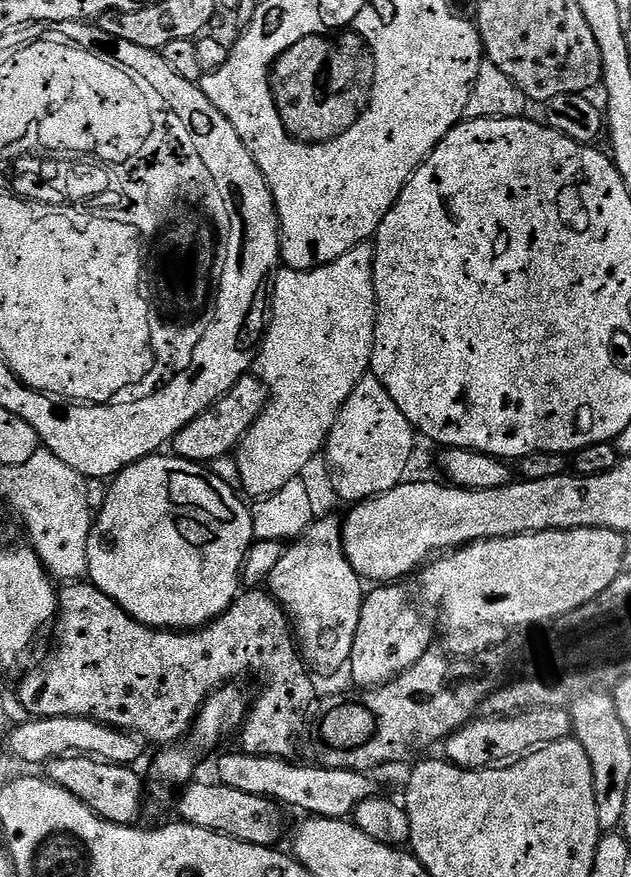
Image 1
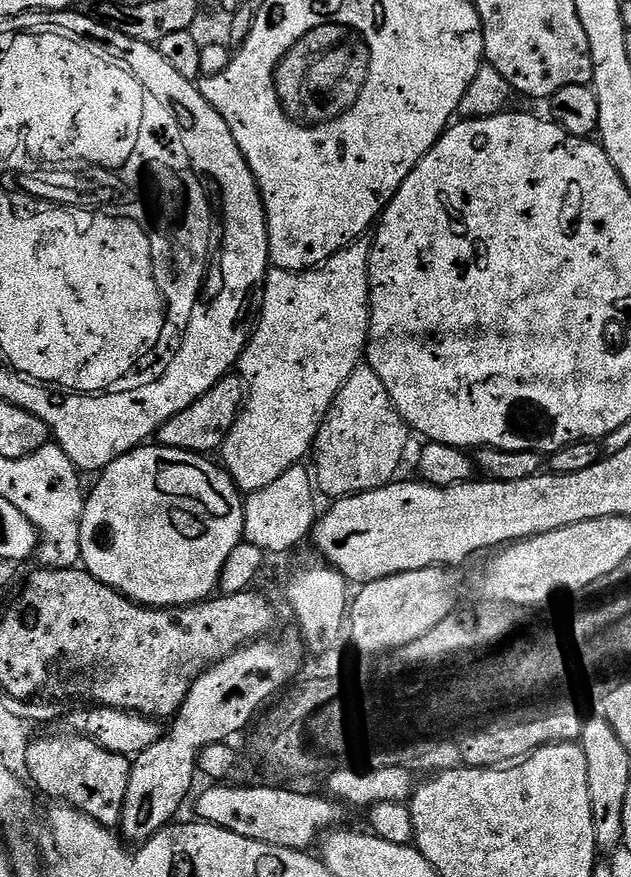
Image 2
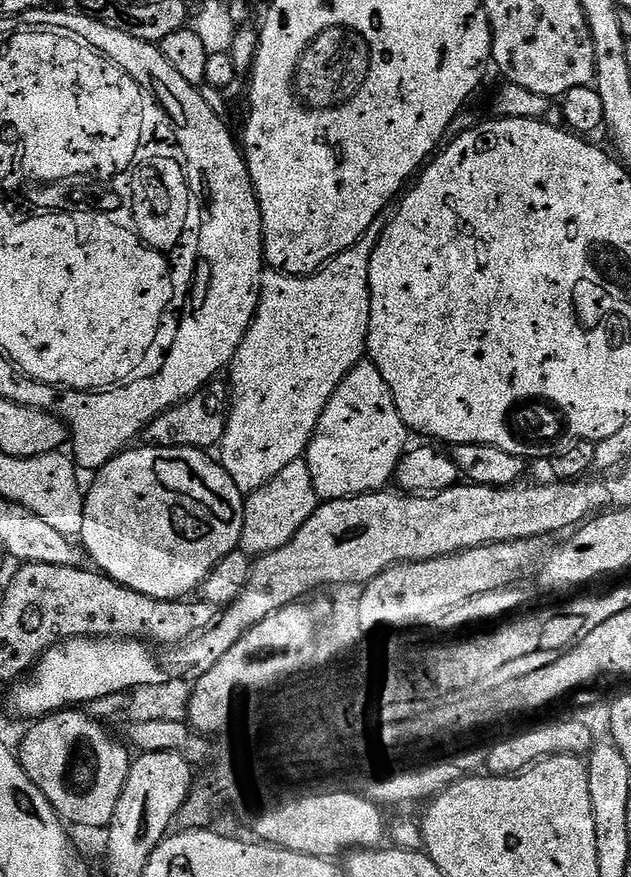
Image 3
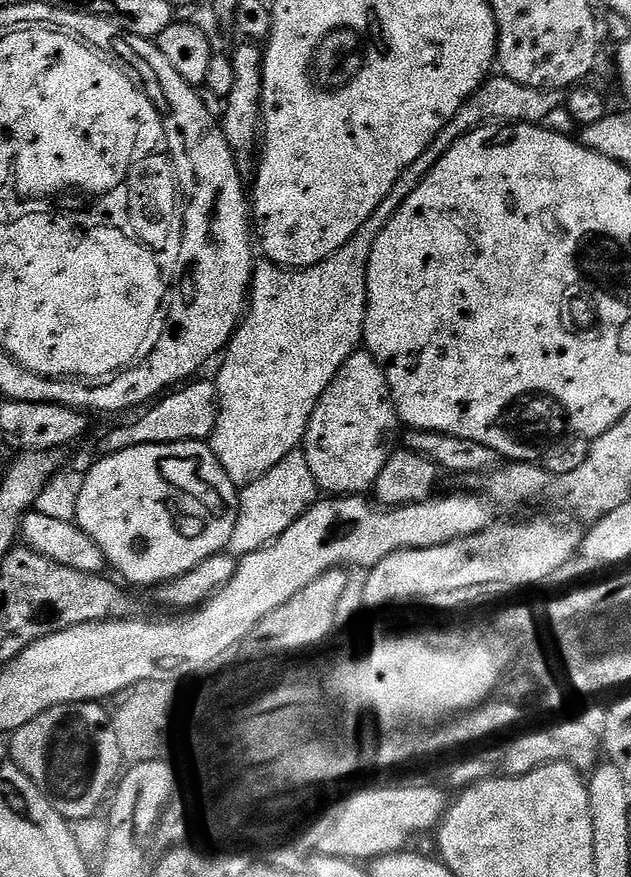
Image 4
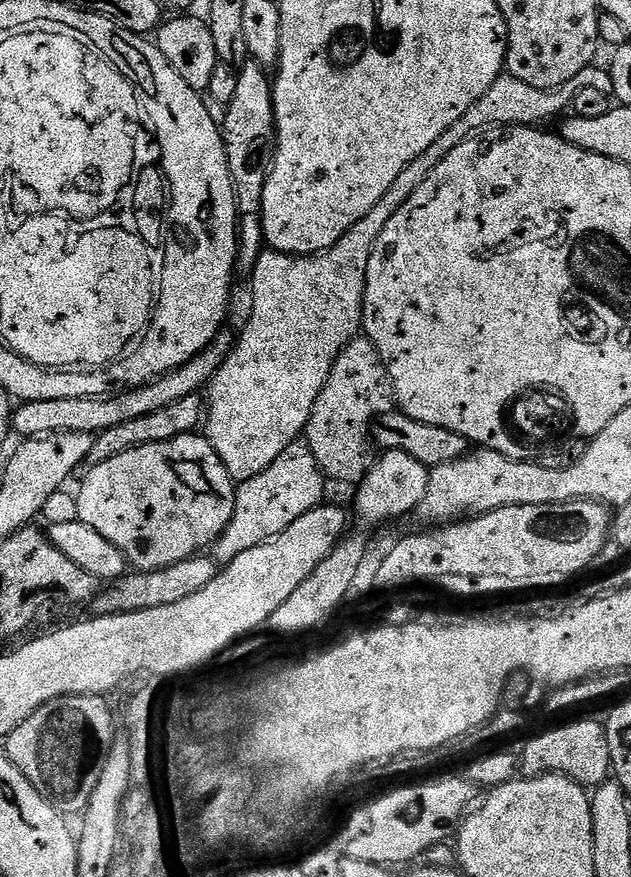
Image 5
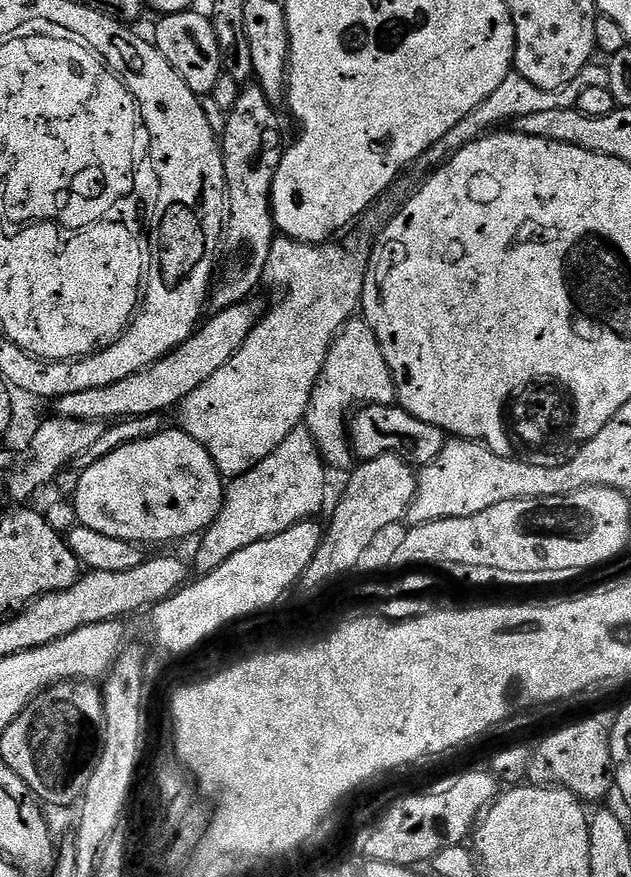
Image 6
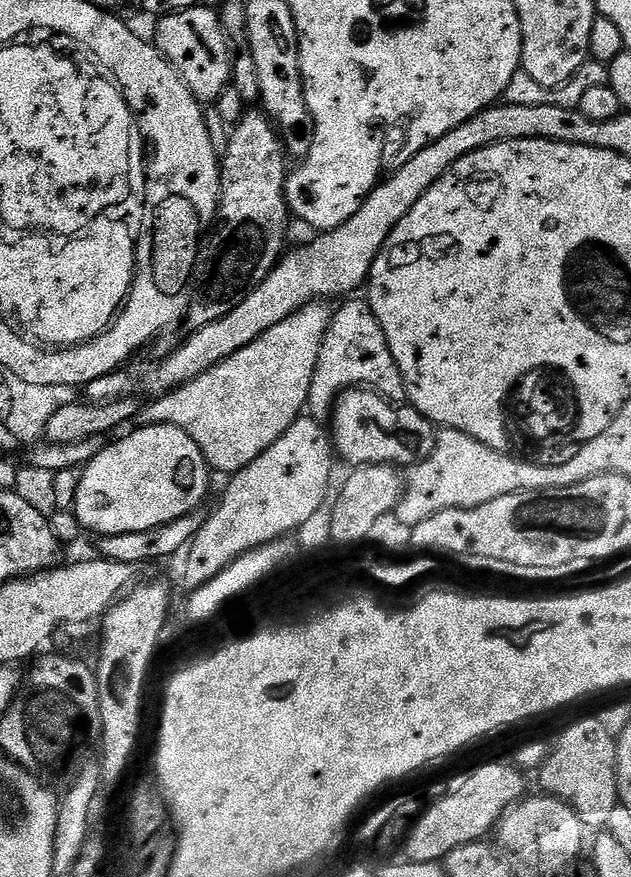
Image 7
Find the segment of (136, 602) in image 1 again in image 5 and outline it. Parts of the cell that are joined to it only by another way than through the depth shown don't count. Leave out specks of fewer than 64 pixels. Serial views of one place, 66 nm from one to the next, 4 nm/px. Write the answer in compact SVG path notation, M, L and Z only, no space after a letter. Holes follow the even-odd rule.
M203 435L128 448L98 463L75 493L78 518L114 542L133 569L153 572L203 553L232 521L237 485Z

